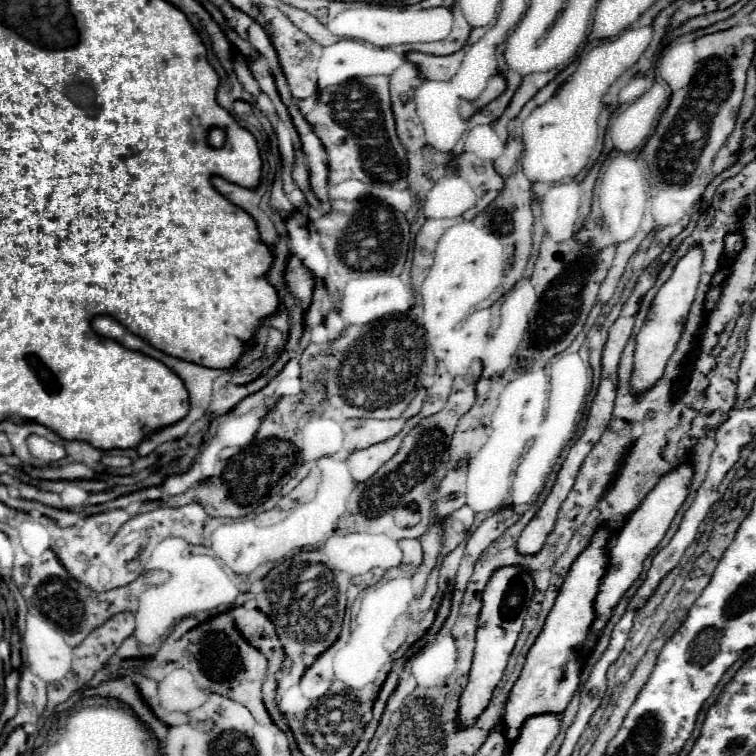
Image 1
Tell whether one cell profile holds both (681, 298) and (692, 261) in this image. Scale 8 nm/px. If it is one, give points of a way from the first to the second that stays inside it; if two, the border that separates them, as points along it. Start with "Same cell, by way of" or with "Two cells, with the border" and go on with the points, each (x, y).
Same cell, by way of (683, 280)

